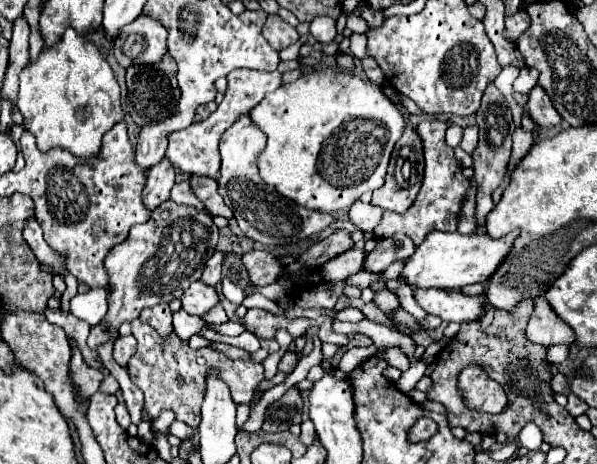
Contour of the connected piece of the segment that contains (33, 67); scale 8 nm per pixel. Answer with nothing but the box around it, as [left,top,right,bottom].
[16,29,124,159]

